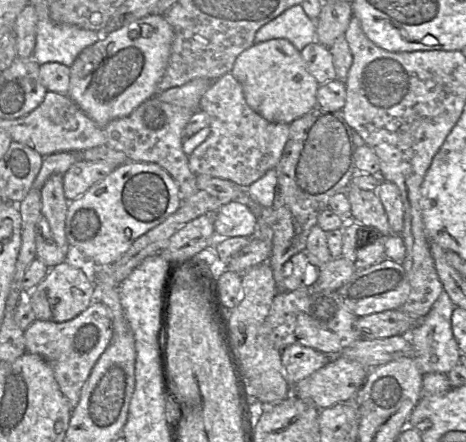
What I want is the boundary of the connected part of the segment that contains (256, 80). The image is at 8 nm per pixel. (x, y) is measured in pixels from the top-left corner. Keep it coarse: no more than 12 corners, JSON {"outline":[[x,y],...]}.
{"outline":[[286,39],[254,43],[230,73],[249,107],[291,124],[319,83]]}

